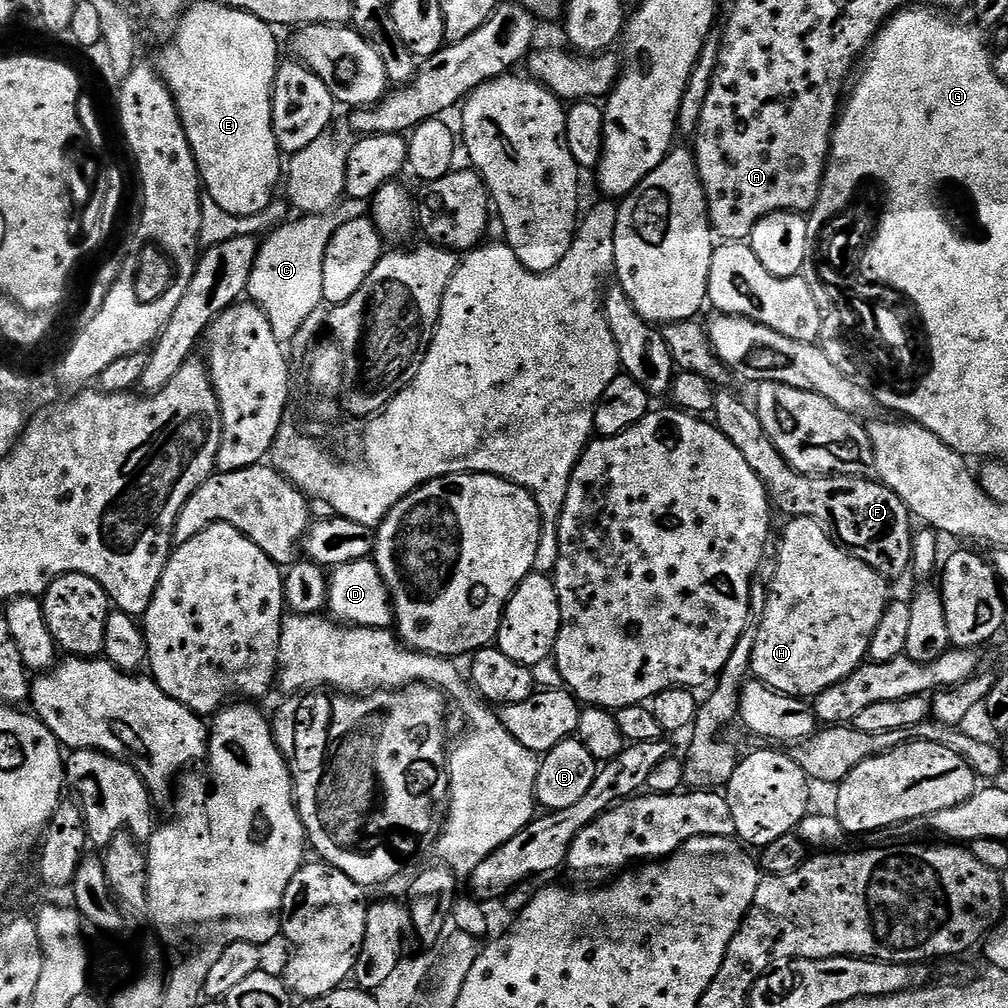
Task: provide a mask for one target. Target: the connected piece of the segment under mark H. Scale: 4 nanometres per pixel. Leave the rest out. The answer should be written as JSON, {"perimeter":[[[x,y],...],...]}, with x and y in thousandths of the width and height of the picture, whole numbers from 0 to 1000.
{"perimeter":[[[792,512],[781,519],[774,536],[774,552],[769,553],[770,568],[761,583],[759,603],[752,611],[754,620],[748,623],[744,667],[770,687],[808,692],[816,683],[830,679],[852,659],[858,658],[865,630],[871,625],[871,617],[883,594],[882,576],[858,556],[830,539],[811,513]]]}

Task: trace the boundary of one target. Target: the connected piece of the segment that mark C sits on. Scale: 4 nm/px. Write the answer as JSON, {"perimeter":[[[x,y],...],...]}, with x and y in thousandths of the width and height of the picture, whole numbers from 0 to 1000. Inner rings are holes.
{"perimeter":[[[343,196],[335,207],[299,213],[261,237],[249,266],[245,293],[265,312],[272,335],[279,343],[293,335],[300,321],[320,301],[319,260],[327,236],[343,220],[362,217],[367,211],[368,199]]]}

